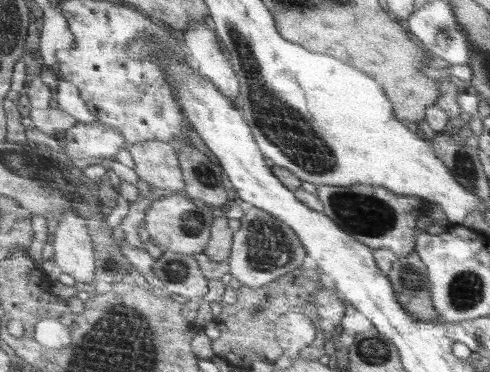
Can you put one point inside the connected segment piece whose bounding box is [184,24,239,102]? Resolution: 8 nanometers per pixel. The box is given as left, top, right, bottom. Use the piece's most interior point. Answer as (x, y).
(203, 44)

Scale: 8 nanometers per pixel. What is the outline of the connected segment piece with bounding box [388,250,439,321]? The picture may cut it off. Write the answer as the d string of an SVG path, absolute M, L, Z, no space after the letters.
M414 250L408 256L397 257L388 272L396 293L397 302L417 320L436 320L439 314L434 308L428 286L426 265Z

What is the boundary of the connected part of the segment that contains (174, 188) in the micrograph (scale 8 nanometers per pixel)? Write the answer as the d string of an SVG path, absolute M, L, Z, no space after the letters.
M161 140L129 143L143 186L154 194L177 193L187 187L180 157L172 143Z

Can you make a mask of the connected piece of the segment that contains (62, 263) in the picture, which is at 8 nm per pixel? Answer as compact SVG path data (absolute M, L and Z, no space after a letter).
M76 209L65 212L52 240L57 266L84 284L96 283L98 254L92 240L88 218Z

